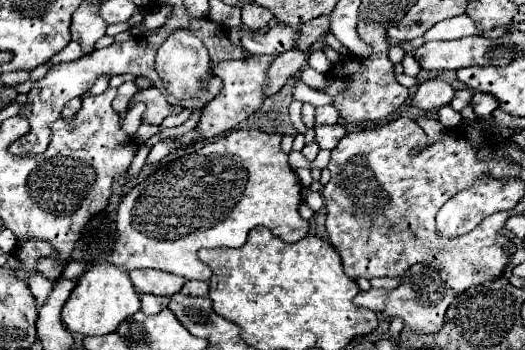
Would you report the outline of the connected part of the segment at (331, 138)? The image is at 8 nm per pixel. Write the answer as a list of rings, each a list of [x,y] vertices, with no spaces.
[[[335,123],[335,125],[315,125],[315,141],[321,149],[333,149],[337,145],[337,141],[347,133],[343,125]]]

